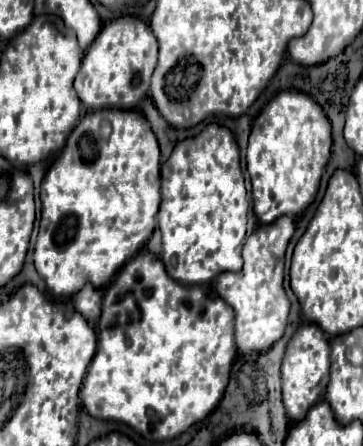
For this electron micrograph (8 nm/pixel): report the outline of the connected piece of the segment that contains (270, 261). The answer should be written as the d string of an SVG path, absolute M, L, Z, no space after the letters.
M290 215L278 217L274 223L258 225L246 239L242 249L244 267L238 273L224 271L216 277L218 295L236 313L236 345L242 353L266 351L278 341L286 329L290 301L284 291L284 253L294 235L294 221Z

